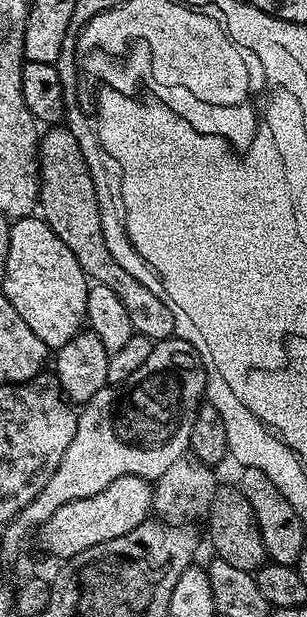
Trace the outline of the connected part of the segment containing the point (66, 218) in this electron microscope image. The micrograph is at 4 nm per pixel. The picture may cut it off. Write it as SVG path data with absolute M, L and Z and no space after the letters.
M66 127L45 128L40 139L38 160L40 162L39 216L52 228L54 235L58 235L58 239L62 239L62 243L66 243L66 247L70 247L74 259L78 259L78 267L82 267L89 282L102 287L110 287L110 291L114 291L114 295L118 295L118 299L122 299L135 332L146 335L153 343L173 336L178 329L173 306L159 292L149 289L145 284L134 279L134 276L130 275L110 255L110 251L106 247L106 239L102 235L102 215L98 215L98 195L94 195L94 179L90 179L90 167L86 167L86 159L82 159L82 147L78 147L78 139L74 139L74 135Z

